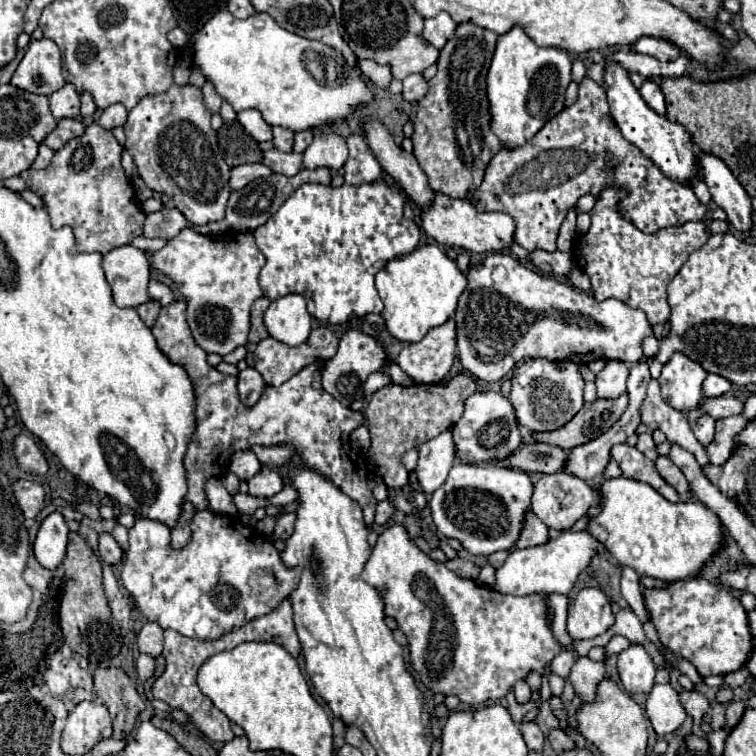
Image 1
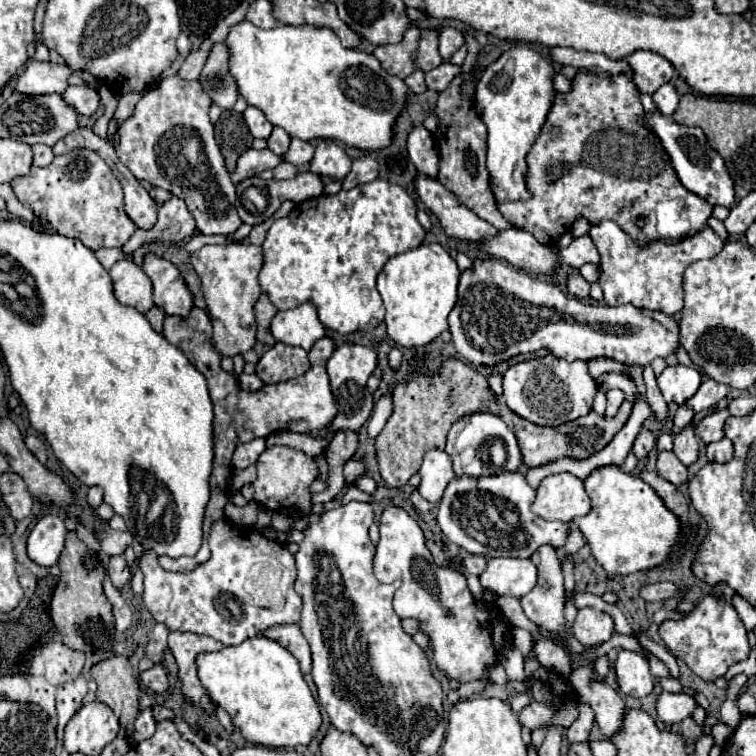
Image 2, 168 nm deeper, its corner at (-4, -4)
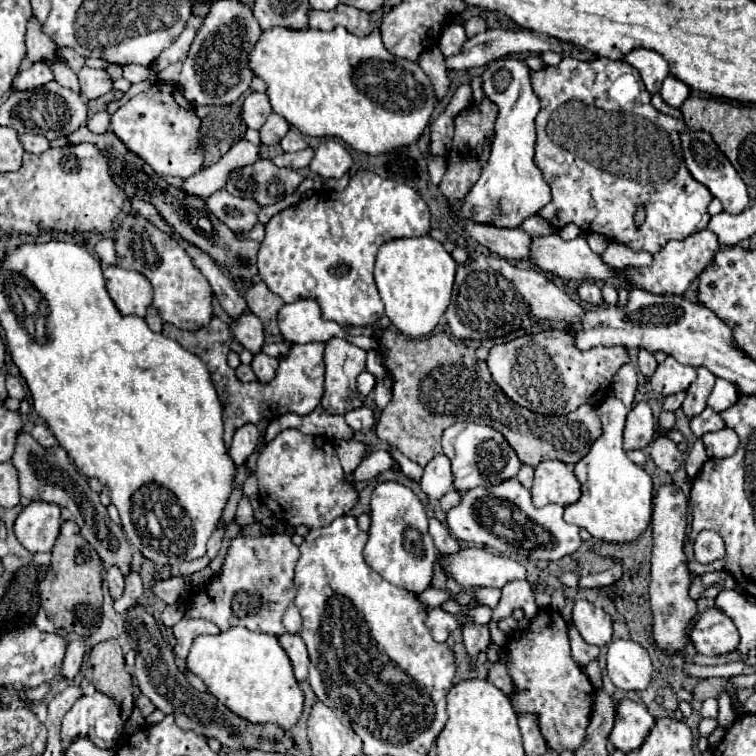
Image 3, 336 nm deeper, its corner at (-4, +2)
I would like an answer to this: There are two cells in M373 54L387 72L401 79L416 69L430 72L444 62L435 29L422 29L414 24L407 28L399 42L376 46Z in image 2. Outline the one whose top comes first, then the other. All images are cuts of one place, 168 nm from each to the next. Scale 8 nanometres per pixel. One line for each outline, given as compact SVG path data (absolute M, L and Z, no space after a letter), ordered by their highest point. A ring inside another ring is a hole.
M420 25L409 26L399 42L376 46L373 52L375 58L387 72L401 79L407 78L417 69L414 52L418 50L421 31Z
M422 29L418 50L414 52L414 56L417 69L426 73L444 62L439 52L439 37L435 29Z

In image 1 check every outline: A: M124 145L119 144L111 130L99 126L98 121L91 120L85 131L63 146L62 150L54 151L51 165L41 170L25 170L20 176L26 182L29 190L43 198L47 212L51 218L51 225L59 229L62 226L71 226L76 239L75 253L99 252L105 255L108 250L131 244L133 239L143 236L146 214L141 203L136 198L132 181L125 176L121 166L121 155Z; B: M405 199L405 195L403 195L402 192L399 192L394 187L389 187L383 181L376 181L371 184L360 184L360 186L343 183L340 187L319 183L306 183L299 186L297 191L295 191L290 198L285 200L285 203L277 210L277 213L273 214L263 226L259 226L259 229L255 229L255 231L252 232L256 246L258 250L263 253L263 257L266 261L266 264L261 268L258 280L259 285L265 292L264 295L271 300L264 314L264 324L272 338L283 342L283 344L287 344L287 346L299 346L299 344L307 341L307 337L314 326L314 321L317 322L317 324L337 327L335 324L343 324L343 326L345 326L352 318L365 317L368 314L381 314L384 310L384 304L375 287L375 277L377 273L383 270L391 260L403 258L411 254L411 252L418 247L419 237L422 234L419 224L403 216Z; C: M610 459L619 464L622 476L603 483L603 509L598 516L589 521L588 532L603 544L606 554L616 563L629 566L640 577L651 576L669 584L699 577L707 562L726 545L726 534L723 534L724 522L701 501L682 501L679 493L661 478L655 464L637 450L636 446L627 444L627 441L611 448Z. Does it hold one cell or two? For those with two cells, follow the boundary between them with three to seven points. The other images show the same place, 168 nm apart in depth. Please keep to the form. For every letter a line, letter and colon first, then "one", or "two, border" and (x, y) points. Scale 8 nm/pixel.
A: one
B: two, border (271, 300), (287, 293), (298, 293), (304, 299), (308, 314), (313, 321)
C: two, border (622, 475), (648, 483), (670, 501), (680, 501)

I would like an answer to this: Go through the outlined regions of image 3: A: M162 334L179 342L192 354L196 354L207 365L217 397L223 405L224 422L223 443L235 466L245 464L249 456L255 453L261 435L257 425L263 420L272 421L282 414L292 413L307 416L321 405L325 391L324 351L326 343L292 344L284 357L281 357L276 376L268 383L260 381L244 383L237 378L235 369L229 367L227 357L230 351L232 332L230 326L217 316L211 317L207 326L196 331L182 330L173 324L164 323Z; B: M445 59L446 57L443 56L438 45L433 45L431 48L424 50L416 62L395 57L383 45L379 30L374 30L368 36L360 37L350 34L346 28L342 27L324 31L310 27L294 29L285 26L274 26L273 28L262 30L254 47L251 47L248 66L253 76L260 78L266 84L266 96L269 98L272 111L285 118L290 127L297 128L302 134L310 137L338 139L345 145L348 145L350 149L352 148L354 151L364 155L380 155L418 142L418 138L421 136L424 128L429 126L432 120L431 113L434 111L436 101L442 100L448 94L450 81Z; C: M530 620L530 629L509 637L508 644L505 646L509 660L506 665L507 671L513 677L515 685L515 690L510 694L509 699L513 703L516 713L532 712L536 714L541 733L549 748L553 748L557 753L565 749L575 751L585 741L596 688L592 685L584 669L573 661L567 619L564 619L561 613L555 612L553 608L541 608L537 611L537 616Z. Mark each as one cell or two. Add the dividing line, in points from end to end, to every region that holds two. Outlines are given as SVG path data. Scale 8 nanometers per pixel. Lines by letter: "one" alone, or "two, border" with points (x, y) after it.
A: two, border (256, 426), (253, 423), (241, 425), (234, 432), (228, 449)
B: two, border (416, 62), (428, 78), (430, 87), (437, 99)
C: one

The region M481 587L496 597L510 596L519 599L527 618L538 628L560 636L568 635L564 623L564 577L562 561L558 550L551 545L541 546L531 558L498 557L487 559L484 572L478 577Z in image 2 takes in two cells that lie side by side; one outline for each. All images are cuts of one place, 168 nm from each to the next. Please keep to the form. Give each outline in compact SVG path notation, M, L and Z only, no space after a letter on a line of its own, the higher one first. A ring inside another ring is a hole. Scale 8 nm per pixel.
M545 545L532 554L530 559L537 569L538 577L533 590L519 599L521 608L523 608L527 618L538 628L543 628L560 636L566 636L569 632L565 631L564 627L563 607L565 607L566 601L564 599L564 577L560 553L558 550L552 549L551 545Z
M498 557L487 559L478 581L495 598L510 596L520 599L533 590L537 577L537 569L530 558Z

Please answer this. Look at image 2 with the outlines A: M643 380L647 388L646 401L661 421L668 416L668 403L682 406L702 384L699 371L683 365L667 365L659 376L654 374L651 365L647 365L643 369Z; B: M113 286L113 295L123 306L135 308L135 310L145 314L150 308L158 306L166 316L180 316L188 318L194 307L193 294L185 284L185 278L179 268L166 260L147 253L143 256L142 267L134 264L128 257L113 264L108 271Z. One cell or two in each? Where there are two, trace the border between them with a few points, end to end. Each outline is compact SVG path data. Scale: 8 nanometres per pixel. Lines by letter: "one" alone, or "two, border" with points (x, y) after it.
A: two, border (656, 376), (662, 398), (667, 403)
B: two, border (142, 267), (142, 270), (152, 284), (154, 304)

